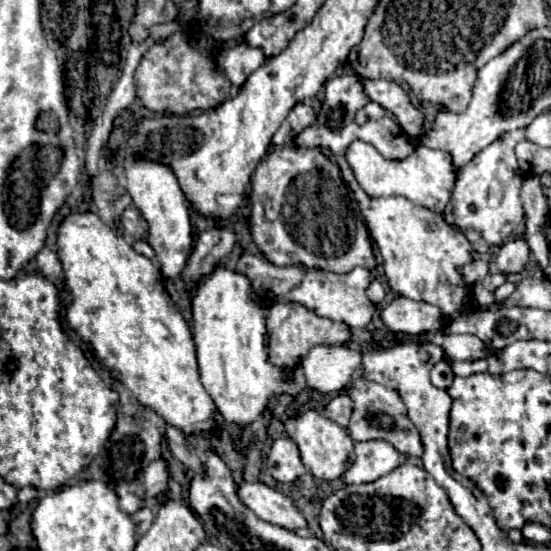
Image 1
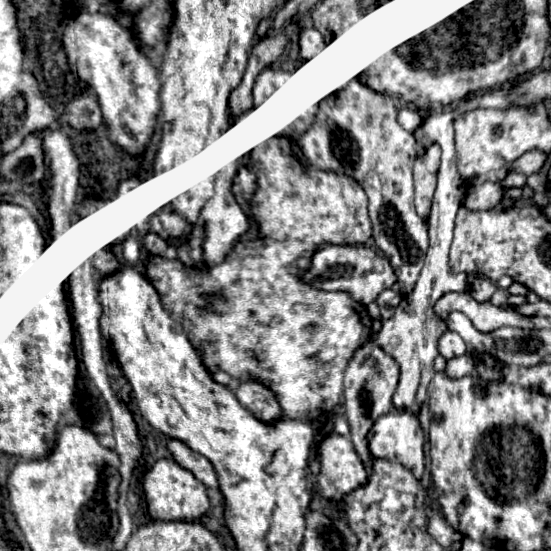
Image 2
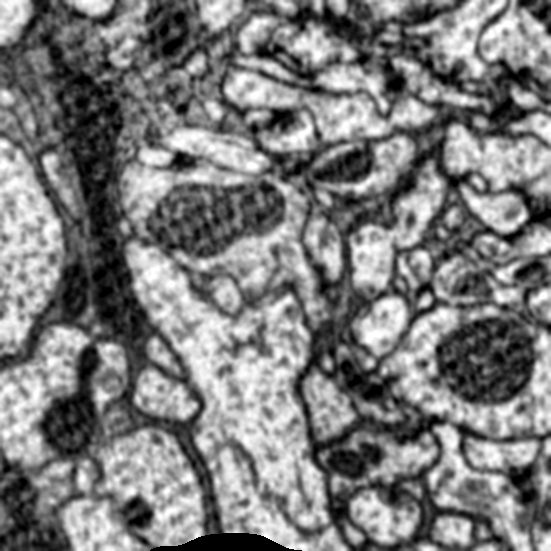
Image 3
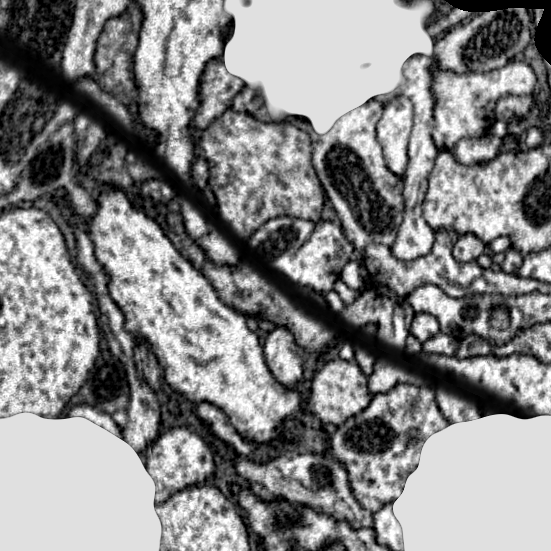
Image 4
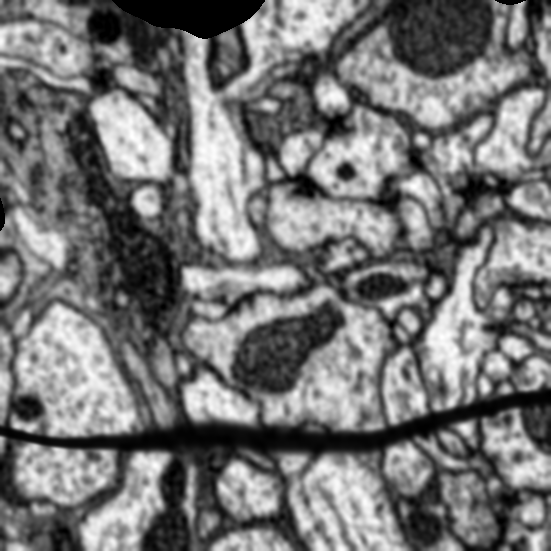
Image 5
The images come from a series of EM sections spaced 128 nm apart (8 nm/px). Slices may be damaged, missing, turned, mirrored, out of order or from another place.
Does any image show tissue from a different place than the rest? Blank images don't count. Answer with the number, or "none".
none

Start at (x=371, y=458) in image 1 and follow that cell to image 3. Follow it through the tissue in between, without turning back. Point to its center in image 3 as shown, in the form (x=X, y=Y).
(x=380, y=324)

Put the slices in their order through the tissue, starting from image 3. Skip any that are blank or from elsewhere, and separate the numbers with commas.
3, 5, 2, 4, 1

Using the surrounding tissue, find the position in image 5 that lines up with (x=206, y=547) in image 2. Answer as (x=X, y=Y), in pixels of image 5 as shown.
(x=281, y=550)

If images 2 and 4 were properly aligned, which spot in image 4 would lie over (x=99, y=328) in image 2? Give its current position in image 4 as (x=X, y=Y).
(x=118, y=291)

